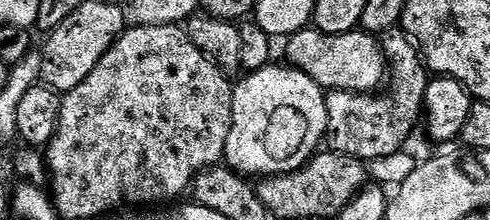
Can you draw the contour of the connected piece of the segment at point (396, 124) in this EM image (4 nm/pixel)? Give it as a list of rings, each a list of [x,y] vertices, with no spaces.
[[[395,26],[390,31],[384,31],[379,37],[381,51],[385,55],[387,64],[387,75],[391,82],[388,84],[389,95],[382,93],[354,93],[351,91],[330,91],[326,94],[325,104],[327,105],[327,143],[334,152],[349,155],[360,161],[368,161],[375,158],[390,157],[395,152],[402,150],[413,130],[418,130],[423,119],[423,108],[425,106],[425,94],[427,85],[431,78],[431,72],[425,66],[417,44],[410,39],[409,34]]]

